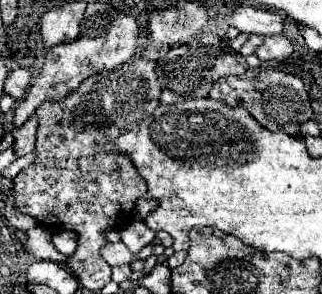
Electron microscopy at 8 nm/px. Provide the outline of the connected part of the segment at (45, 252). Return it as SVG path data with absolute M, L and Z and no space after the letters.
M40 225L26 231L26 251L38 259L38 261L56 261L66 263L66 255L58 253L58 249L52 243L52 233Z

